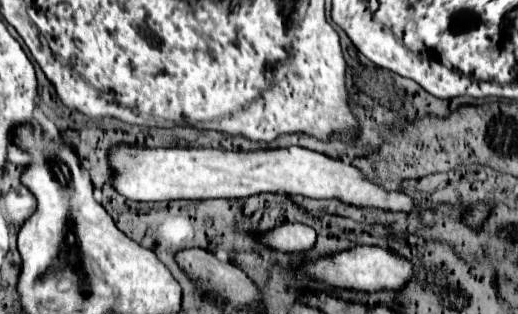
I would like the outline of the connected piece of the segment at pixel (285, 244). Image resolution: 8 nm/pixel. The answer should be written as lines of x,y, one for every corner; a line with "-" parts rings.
282,224
264,234
258,234
256,240
276,252
300,254
314,248
316,232
306,224

